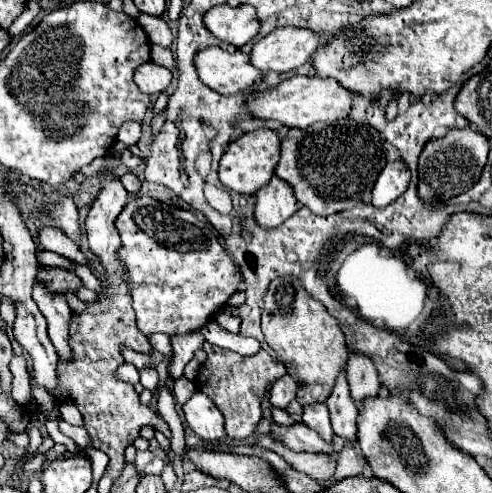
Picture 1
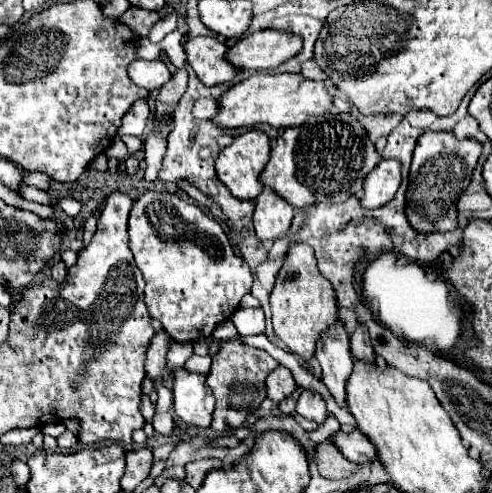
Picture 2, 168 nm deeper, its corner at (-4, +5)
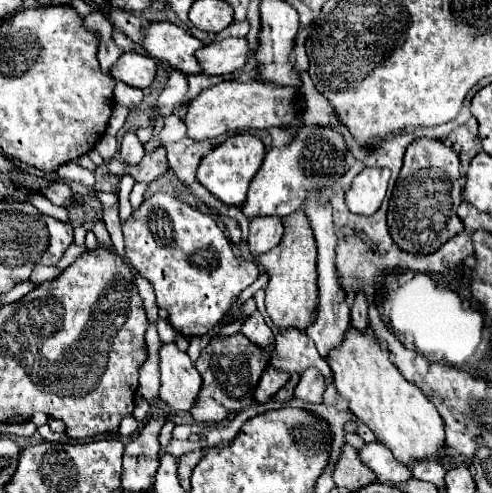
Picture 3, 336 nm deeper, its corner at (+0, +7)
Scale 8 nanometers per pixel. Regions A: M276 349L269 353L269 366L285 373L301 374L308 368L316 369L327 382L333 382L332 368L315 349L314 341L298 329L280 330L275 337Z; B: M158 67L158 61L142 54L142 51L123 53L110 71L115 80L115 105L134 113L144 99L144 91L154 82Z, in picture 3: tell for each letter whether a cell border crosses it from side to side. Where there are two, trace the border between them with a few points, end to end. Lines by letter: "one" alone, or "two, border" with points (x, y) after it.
A: one
B: two, border (115, 80), (121, 80), (143, 91)

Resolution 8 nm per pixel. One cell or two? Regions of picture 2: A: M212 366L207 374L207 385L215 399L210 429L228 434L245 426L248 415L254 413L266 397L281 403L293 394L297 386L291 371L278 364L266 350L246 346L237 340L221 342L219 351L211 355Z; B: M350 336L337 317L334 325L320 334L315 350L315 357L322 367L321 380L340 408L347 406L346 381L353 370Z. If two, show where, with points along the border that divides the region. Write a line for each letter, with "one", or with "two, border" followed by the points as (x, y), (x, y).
A: two, border (279, 364), (265, 378), (264, 383), (267, 396)
B: one

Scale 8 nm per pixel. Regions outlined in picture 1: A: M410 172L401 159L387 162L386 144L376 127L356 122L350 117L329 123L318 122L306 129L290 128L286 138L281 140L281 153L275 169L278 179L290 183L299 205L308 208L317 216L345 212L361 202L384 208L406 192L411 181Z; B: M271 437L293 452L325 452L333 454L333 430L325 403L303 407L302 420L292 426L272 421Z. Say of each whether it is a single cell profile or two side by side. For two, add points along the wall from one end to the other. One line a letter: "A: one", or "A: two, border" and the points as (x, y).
A: two, border (387, 162), (378, 173), (370, 190), (371, 202)
B: two, border (300, 421), (316, 432), (331, 443)

